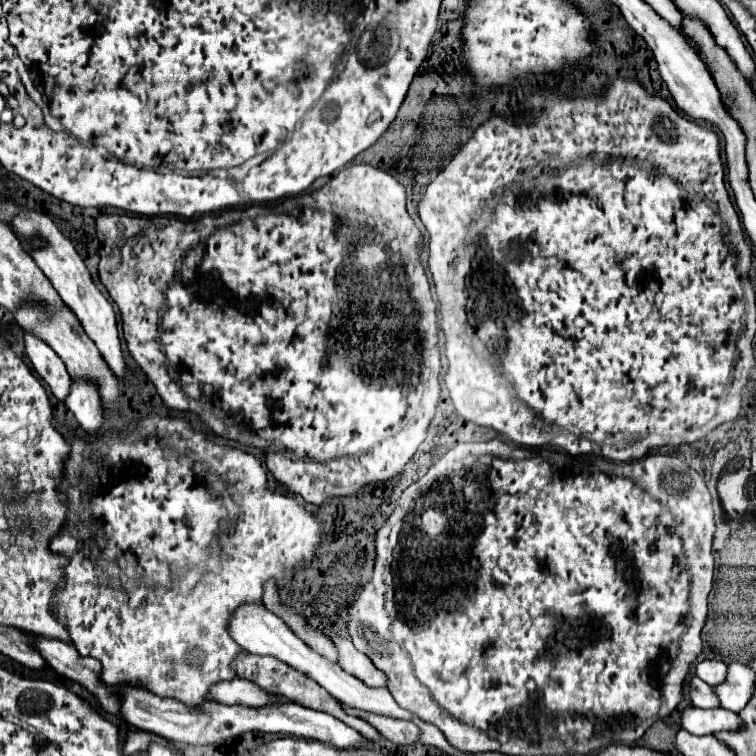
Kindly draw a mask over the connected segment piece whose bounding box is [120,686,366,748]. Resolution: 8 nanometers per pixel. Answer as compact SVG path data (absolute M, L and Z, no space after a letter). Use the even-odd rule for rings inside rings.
M120 686L122 692L122 708L120 716L140 728L154 734L160 734L168 740L176 740L180 744L194 744L194 746L206 746L206 744L220 744L228 738L236 738L246 732L270 732L270 734L286 734L286 736L298 736L298 738L312 738L318 742L332 744L336 748L358 748L366 742L362 734L352 730L350 726L342 724L330 714L308 710L294 702L284 704L268 704L268 708L248 708L248 706L226 706L226 704L204 704L204 708L188 708L180 700L168 700L162 696L156 696L144 688L134 686Z

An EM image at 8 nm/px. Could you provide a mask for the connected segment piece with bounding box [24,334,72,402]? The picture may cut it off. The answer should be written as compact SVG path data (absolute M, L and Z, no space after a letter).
M26 334L24 340L26 340L26 354L28 354L34 370L48 384L48 388L56 396L56 400L64 402L68 396L68 388L72 386L72 378L66 372L64 362L60 360L60 356L56 356L52 352L52 348L48 344L34 338L32 334Z

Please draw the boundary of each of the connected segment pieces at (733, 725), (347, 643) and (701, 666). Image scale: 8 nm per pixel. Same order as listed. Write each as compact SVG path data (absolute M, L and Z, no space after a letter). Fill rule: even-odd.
M690 706L682 714L682 728L690 734L716 734L716 732L734 732L744 724L736 712L714 708L714 710L702 710L696 706Z
M330 636L330 640L336 644L338 664L346 672L350 672L352 676L358 676L368 686L386 686L386 676L382 672L378 672L378 668L368 660L368 656L364 656L362 652L358 652L354 648L350 638Z
M702 660L696 664L696 676L710 686L722 684L726 680L726 674L728 674L728 666L720 660Z

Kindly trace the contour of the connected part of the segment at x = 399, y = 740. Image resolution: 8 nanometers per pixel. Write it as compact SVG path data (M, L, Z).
M348 708L348 714L368 720L368 724L372 724L380 732L380 736L384 736L386 740L390 740L394 744L412 744L418 740L418 734L420 734L414 722L396 720L396 718L370 714L370 712L362 712L362 710L352 710L352 708Z

